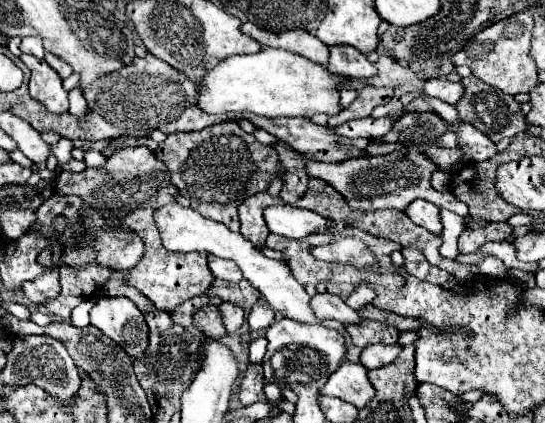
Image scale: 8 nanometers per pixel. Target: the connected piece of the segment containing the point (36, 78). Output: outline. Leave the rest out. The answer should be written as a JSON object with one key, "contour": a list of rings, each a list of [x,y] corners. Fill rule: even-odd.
{"contour":[[[21,53],[19,57],[31,69],[29,93],[33,99],[41,101],[51,113],[65,113],[69,109],[67,91],[61,85],[61,77],[43,61]]]}

